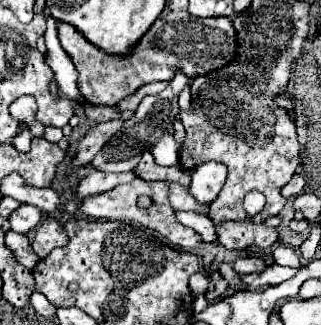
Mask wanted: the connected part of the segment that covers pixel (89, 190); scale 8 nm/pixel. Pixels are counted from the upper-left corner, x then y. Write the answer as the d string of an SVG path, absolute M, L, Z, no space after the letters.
M95 171L87 177L81 179L81 183L75 189L77 201L83 201L85 197L99 195L103 191L111 191L111 187L117 187L121 183L129 183L135 177L135 173L105 173L105 171Z

